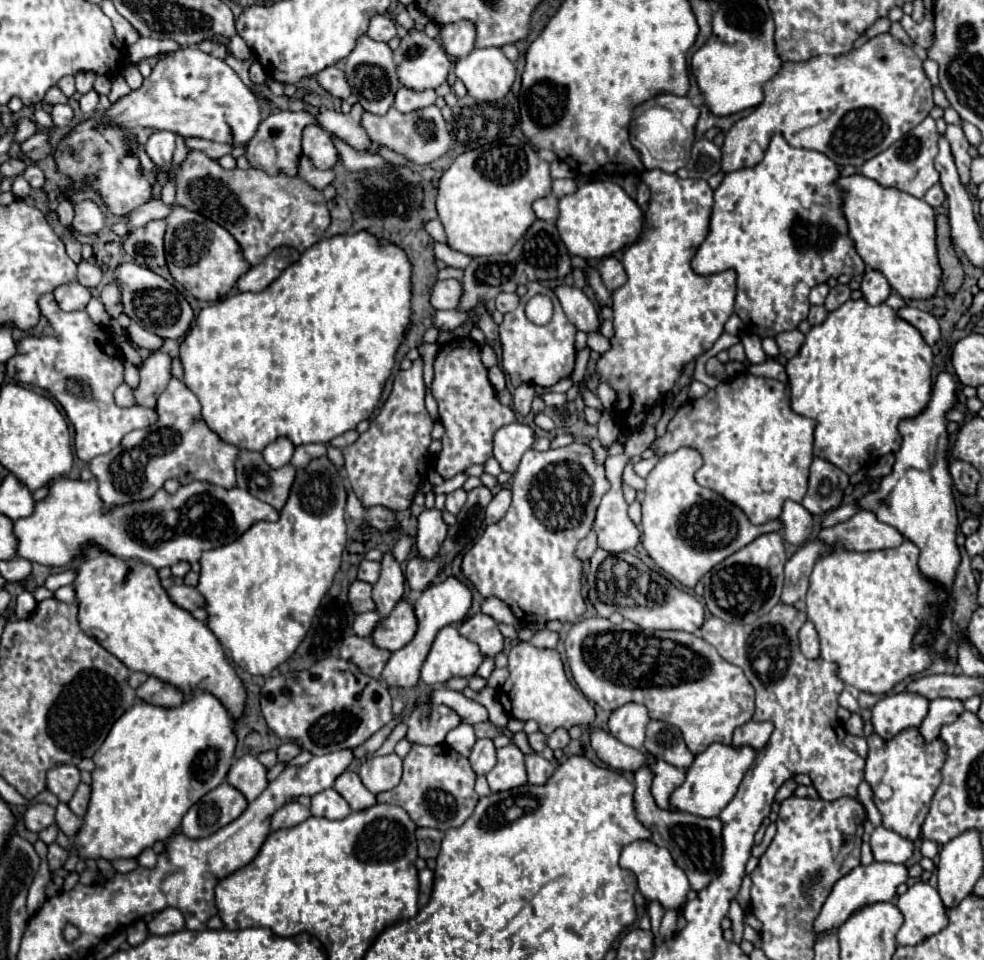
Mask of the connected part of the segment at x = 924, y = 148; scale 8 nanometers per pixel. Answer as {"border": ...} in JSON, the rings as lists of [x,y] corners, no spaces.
{"border":[[[925,118],[919,126],[915,126],[901,140],[891,144],[887,150],[867,160],[861,166],[861,174],[877,180],[881,186],[899,188],[915,198],[923,198],[925,192],[939,182],[939,172],[933,168],[933,160],[937,156],[937,128],[933,118]]]}

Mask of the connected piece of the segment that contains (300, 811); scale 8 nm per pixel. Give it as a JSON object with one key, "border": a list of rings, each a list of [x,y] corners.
{"border":[[[287,802],[283,804],[273,816],[271,816],[271,830],[281,830],[281,828],[291,828],[297,826],[299,822],[307,820],[311,816],[309,808],[299,804],[299,802]]]}

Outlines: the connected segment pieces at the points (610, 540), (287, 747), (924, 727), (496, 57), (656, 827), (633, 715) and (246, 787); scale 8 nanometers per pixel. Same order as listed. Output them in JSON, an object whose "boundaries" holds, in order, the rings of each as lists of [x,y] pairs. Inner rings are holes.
{"boundaries":[[[[629,442],[629,444],[625,444],[625,452],[623,454],[611,456],[611,458],[605,460],[605,474],[607,474],[607,480],[611,482],[611,488],[603,496],[603,500],[601,500],[601,504],[597,508],[595,522],[593,522],[593,532],[597,534],[597,546],[607,550],[607,552],[613,552],[613,554],[631,550],[639,542],[639,530],[637,530],[637,526],[627,516],[627,502],[625,502],[623,490],[621,490],[621,474],[623,474],[625,462],[631,458],[631,452],[627,452],[627,450],[637,450],[637,454],[641,454],[641,446],[635,446],[633,442]]],[[[291,742],[281,744],[281,746],[277,748],[277,760],[279,760],[279,762],[287,762],[287,760],[295,758],[297,754],[299,754],[299,746],[297,746],[297,744],[291,744]]],[[[935,698],[929,702],[929,712],[925,720],[919,726],[919,734],[925,738],[925,742],[933,742],[939,736],[939,730],[943,724],[955,722],[963,714],[963,702],[951,700],[951,698]]],[[[475,48],[469,56],[457,60],[455,74],[465,84],[467,92],[475,100],[496,103],[511,90],[511,84],[515,80],[515,66],[511,60],[507,60],[507,56],[501,52],[501,48],[479,48],[479,50]]],[[[639,768],[635,772],[635,810],[637,810],[637,818],[639,822],[651,832],[651,842],[657,846],[663,846],[671,852],[675,864],[687,874],[691,890],[699,892],[703,888],[707,888],[717,876],[721,868],[721,860],[723,860],[723,822],[719,822],[719,818],[699,818],[695,814],[687,814],[687,812],[667,812],[661,810],[653,796],[651,796],[651,772],[649,768]]],[[[625,704],[621,708],[617,708],[611,718],[609,718],[609,730],[611,734],[621,740],[627,746],[633,748],[643,748],[643,740],[645,740],[645,726],[649,722],[647,716],[647,708],[641,704]]],[[[245,754],[233,762],[225,782],[237,788],[249,802],[253,802],[267,788],[265,772],[267,772],[265,766],[259,764],[255,756]]]]}

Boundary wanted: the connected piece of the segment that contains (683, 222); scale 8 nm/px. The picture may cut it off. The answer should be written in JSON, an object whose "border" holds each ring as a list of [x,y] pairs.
{"border":[[[645,170],[641,180],[651,190],[643,234],[639,236],[639,242],[631,244],[623,252],[621,262],[627,272],[627,282],[611,294],[615,334],[609,340],[611,348],[601,354],[595,364],[599,382],[609,384],[617,394],[615,410],[625,436],[631,434],[627,424],[629,418],[649,412],[653,406],[661,404],[669,396],[683,368],[715,344],[715,340],[723,334],[723,326],[733,314],[735,304],[735,272],[727,270],[721,274],[699,276],[691,270],[691,258],[709,232],[709,214],[713,206],[713,190],[709,184],[705,180],[681,180],[679,176],[663,170]]]}

